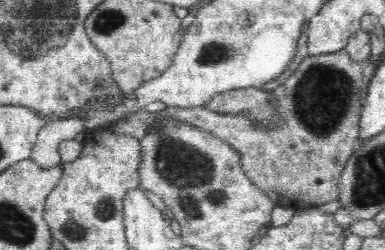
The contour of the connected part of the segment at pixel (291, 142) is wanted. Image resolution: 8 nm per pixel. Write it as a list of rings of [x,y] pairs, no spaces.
[[[344,49],[333,53],[307,56],[298,65],[295,73],[283,85],[272,91],[271,101],[279,109],[279,120],[275,128],[260,128],[252,122],[246,114],[219,114],[205,107],[183,108],[179,105],[167,107],[157,112],[143,109],[131,114],[123,122],[116,122],[113,131],[123,135],[133,135],[142,139],[147,130],[153,127],[161,118],[170,118],[177,122],[184,122],[201,130],[213,133],[217,138],[229,143],[239,151],[241,166],[244,174],[253,181],[255,187],[265,191],[275,204],[285,203],[287,206],[300,209],[312,208],[320,204],[327,204],[340,197],[338,182],[343,168],[359,144],[360,114],[365,92],[366,70],[362,63],[355,62]]]

